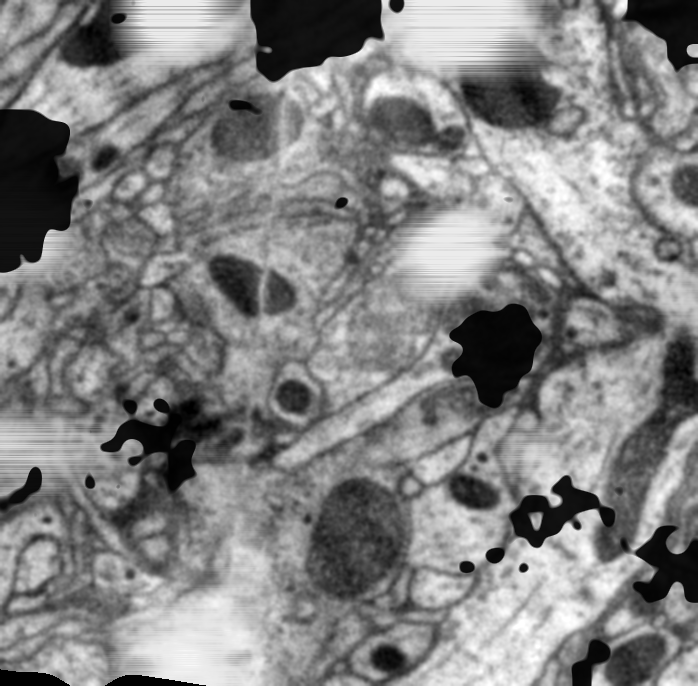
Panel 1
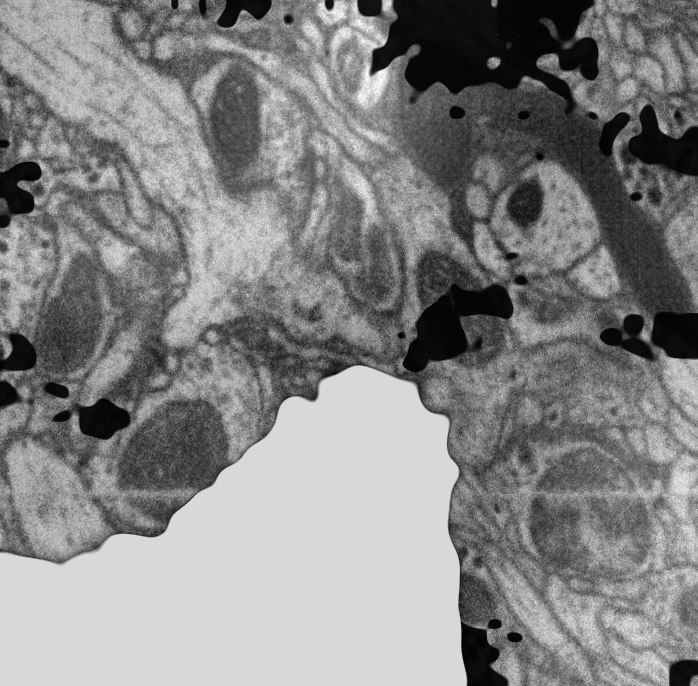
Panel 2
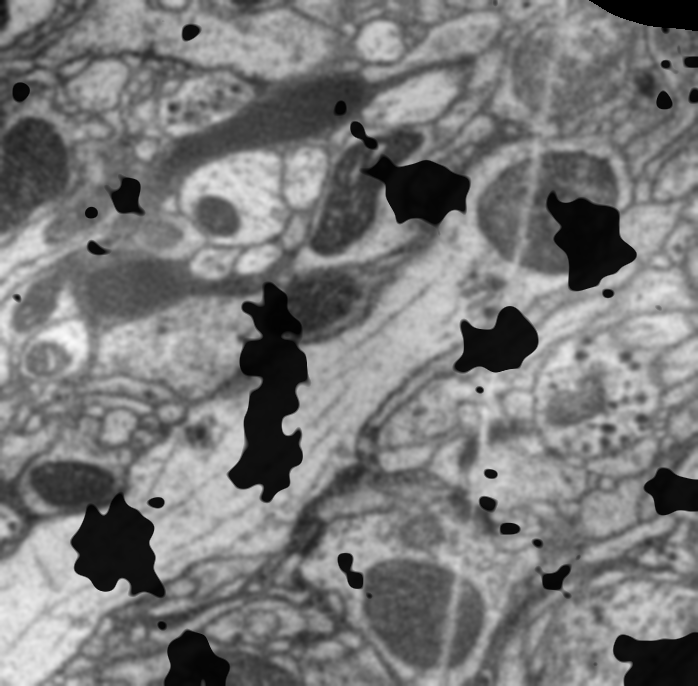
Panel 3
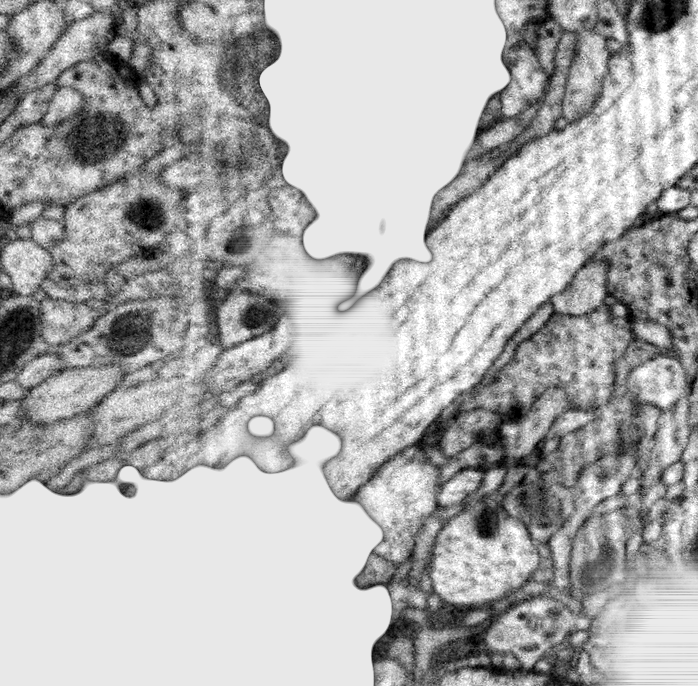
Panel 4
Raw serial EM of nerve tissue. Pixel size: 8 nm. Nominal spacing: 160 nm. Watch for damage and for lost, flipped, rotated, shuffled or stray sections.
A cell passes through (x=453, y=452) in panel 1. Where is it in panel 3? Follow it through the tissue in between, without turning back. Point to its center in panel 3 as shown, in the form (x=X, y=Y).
(x=253, y=260)

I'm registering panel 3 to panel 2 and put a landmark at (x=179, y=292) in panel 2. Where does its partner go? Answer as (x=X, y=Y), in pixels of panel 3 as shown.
(x=254, y=574)

